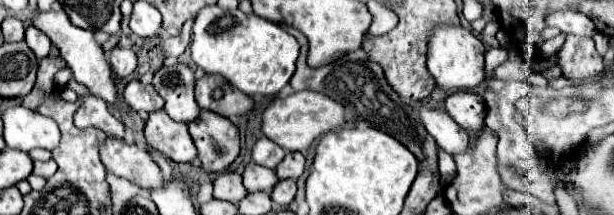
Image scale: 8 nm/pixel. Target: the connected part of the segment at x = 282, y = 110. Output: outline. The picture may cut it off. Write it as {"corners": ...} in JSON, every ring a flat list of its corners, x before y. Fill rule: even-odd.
{"corners":[[299,91,285,99,275,99,263,113,263,133,285,151,305,153,315,139,345,125,345,109,331,97,315,91]]}

